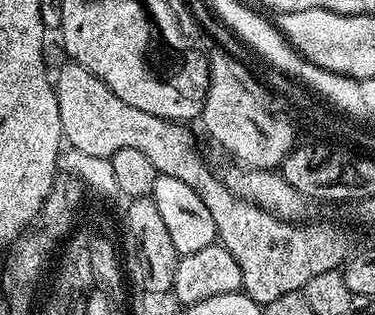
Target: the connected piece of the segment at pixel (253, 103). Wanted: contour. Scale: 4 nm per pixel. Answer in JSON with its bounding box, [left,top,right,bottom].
[202,46,297,169]

